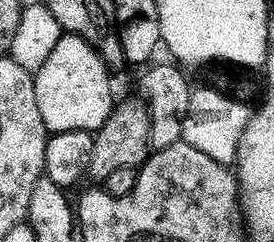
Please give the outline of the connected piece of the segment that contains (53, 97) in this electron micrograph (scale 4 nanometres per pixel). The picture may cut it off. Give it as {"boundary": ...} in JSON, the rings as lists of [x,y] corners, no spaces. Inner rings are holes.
{"boundary":[[[62,34],[59,42],[55,42],[55,50],[47,54],[47,62],[39,66],[33,77],[35,86],[35,102],[39,102],[39,114],[43,114],[43,122],[50,133],[65,132],[67,130],[83,130],[96,132],[111,114],[115,103],[113,88],[109,85],[110,69],[101,61],[99,54],[83,38]]]}

